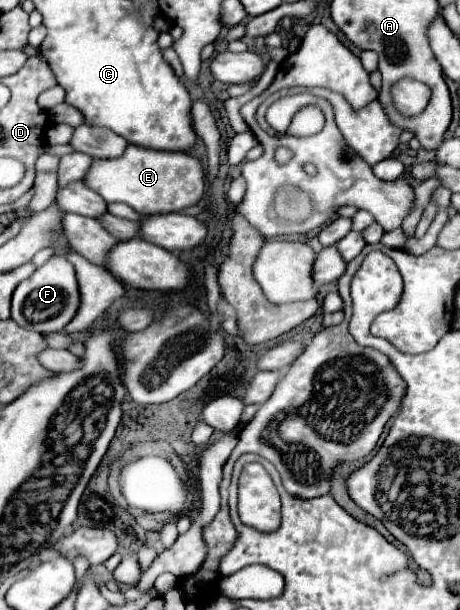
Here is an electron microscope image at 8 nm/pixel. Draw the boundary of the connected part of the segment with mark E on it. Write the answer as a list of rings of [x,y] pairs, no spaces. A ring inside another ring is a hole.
[[[129,145],[127,153],[115,161],[93,161],[85,183],[95,189],[107,203],[127,203],[143,215],[171,213],[195,205],[205,191],[205,171],[197,157],[189,153],[157,151]]]

